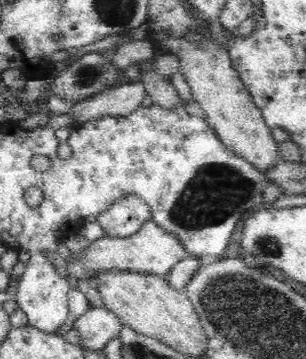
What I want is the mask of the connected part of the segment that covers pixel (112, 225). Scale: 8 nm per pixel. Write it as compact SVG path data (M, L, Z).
M138 195L116 200L108 210L98 216L107 237L125 238L139 231L152 218L149 205Z

